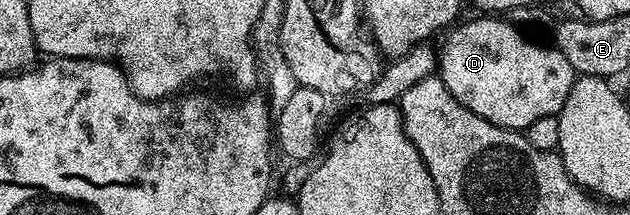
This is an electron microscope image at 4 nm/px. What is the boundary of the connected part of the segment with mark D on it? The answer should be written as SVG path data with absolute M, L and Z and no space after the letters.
M476 18L480 19L453 26L444 48L439 48L438 77L448 92L466 109L499 127L527 129L538 117L559 116L578 78L570 61L555 47L527 39L507 18Z

